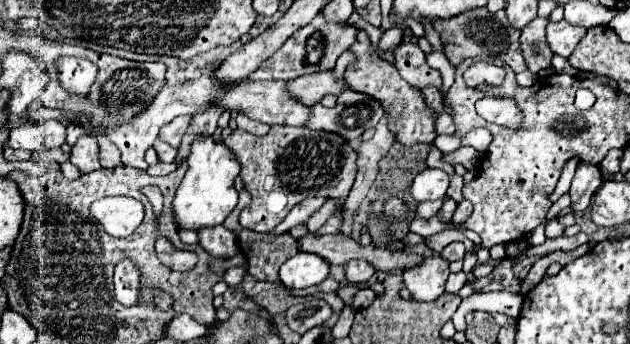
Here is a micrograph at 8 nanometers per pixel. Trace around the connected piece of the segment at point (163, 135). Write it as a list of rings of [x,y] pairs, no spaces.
[[[178,116],[178,118],[174,118],[170,124],[166,124],[166,126],[160,130],[158,138],[164,140],[164,142],[168,142],[170,146],[178,148],[178,146],[180,146],[180,140],[182,140],[186,128],[188,128],[188,124],[190,124],[190,116]]]

